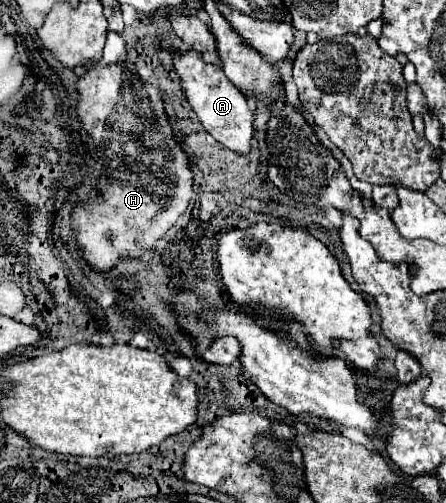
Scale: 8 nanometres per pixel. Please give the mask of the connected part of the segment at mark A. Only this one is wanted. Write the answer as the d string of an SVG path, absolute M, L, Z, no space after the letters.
M198 51L182 53L174 59L176 73L182 81L182 89L186 91L186 99L194 113L198 115L204 129L220 141L224 147L248 155L252 151L252 137L254 137L254 117L248 109L248 101L240 89L236 89L224 75L220 65L206 63Z

